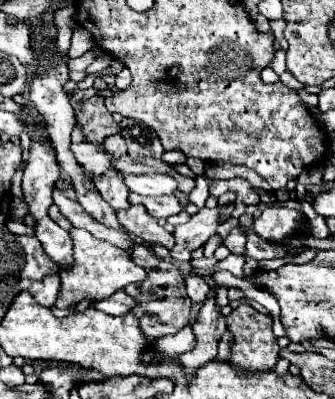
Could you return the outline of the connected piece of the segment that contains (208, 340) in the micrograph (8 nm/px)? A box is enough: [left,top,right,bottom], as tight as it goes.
[179,282,227,372]

